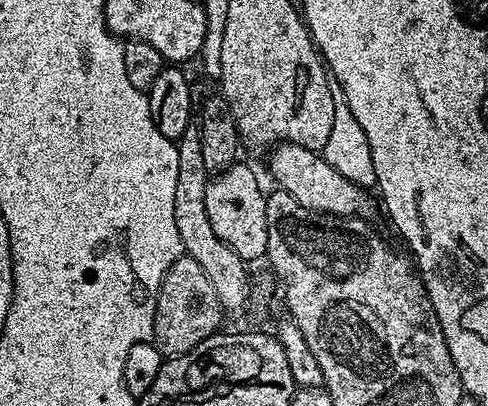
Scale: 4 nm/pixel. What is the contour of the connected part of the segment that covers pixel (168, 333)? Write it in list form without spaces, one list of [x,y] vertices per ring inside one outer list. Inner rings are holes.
[[[181,256],[175,260],[173,267],[163,275],[163,282],[157,295],[157,311],[155,312],[154,344],[158,345],[164,358],[185,355],[197,347],[205,339],[209,339],[220,328],[225,318],[223,304],[217,299],[217,291],[213,291],[213,283],[209,283],[209,275],[201,268],[197,259]]]

